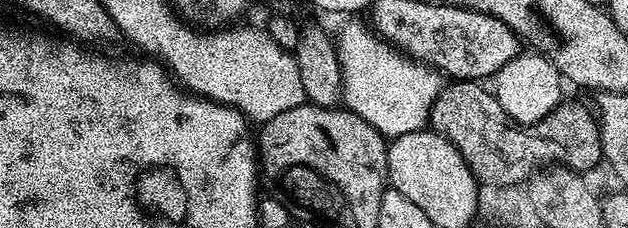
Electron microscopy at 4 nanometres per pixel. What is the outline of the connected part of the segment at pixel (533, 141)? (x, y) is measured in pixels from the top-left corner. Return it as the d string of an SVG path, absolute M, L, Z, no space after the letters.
M456 80L446 84L436 101L433 102L432 111L429 114L429 125L430 128L437 132L437 134L444 136L449 139L457 149L459 149L460 155L465 161L467 161L468 167L471 169L474 176L476 176L480 184L493 184L493 185L515 185L522 184L525 180L530 178L531 172L533 170L542 168L541 165L556 165L568 168L574 172L578 173L588 173L587 171L595 168L598 163L602 162L603 156L601 154L601 132L599 125L596 121L596 116L594 112L589 108L589 110L581 103L575 103L573 101L564 100L556 108L554 108L547 116L544 117L540 122L536 123L532 129L525 127L517 127L516 123L510 117L509 114L501 107L498 103L494 92L491 92L488 88L487 90L483 88L480 82L474 80Z

